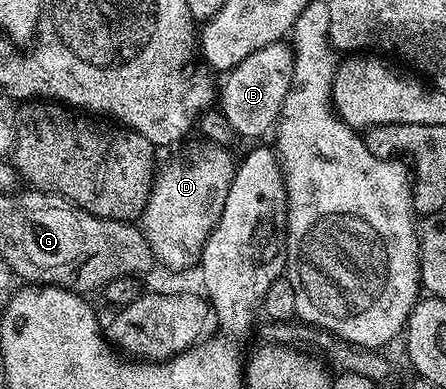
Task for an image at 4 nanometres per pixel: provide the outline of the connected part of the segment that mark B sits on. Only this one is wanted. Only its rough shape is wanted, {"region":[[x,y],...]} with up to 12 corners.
{"region":[[269,44],[225,73],[220,111],[239,137],[273,129],[294,49]]}

